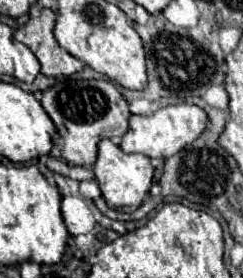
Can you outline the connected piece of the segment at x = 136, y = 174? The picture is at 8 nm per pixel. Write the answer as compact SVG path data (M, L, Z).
M103 139L99 143L99 155L97 155L97 163L93 167L95 173L95 181L101 187L103 199L107 201L107 205L111 209L137 209L141 205L141 201L145 199L145 195L151 189L151 181L153 181L153 165L151 159L147 155L137 155L137 153L125 153L121 151L121 147L111 141L111 139Z

